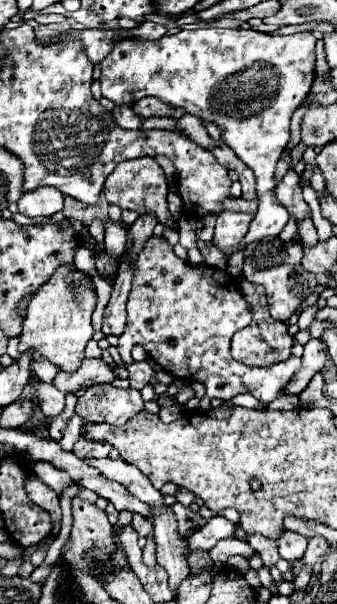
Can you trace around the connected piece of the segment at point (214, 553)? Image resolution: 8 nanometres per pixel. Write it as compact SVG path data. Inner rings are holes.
M229 537L229 539L219 541L219 543L209 551L209 557L211 557L211 561L213 561L217 567L223 567L223 565L227 563L227 559L233 557L233 555L251 557L251 555L253 555L253 549L247 545L247 541Z

